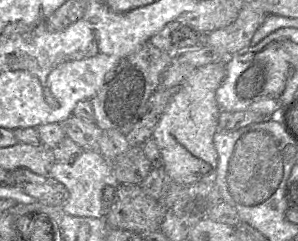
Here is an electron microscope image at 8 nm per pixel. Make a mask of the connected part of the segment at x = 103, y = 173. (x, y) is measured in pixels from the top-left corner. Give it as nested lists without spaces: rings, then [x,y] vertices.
[[[84,150],[72,163],[55,161],[49,176],[65,185],[69,192],[67,203],[62,211],[67,215],[91,218],[105,218],[102,204],[102,190],[105,186],[116,187],[110,162],[98,150]]]

